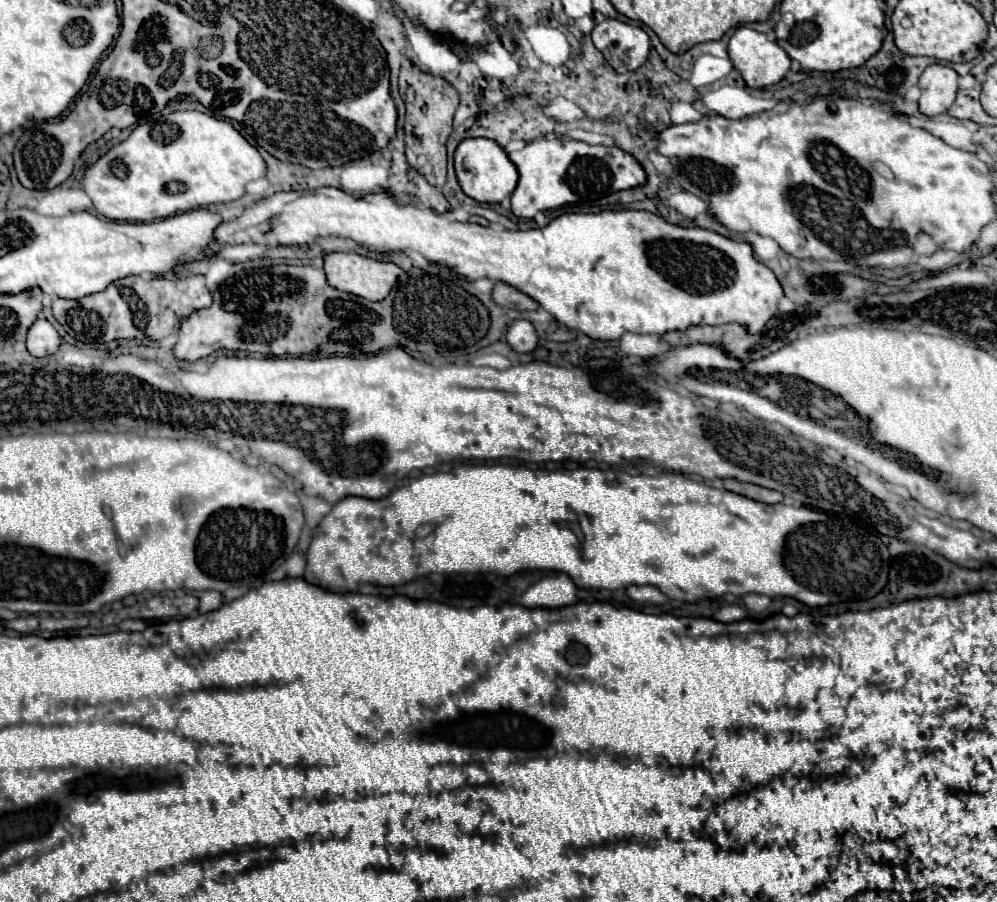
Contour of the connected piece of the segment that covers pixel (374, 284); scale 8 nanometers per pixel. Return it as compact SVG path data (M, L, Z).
M334 252L334 254L326 254L324 256L324 272L328 278L328 284L342 290L342 292L350 292L354 296L366 298L366 300L384 300L390 294L392 288L398 284L408 286L409 275L398 268L392 262L380 262L368 256L360 256L356 252Z

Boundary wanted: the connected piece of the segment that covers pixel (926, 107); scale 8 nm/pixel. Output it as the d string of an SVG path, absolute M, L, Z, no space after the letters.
M930 64L920 76L922 96L918 100L920 112L926 116L936 116L946 112L954 100L958 90L958 74L950 66Z

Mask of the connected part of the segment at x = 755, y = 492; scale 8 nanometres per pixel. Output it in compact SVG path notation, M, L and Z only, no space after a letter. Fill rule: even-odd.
M726 478L724 488L730 490L730 492L736 492L736 494L742 494L746 498L764 502L764 504L778 504L784 498L776 490L768 490L768 488L762 488L762 486L756 486L756 484L748 484L748 482L736 482L734 478Z

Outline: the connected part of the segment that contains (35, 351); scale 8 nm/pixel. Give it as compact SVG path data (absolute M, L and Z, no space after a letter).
M38 318L32 324L32 328L28 332L28 340L26 340L28 352L32 356L50 356L60 348L60 344L62 344L60 334L46 318Z

